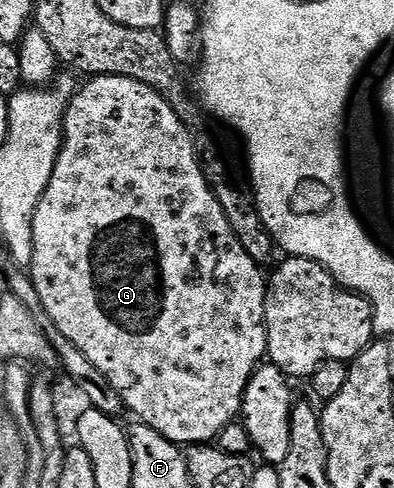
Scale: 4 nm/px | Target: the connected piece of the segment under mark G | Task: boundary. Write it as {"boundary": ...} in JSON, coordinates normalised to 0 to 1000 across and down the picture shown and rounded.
{"boundary":[[[241,154],[221,160],[208,180],[185,189],[178,211],[168,219],[168,248],[162,254],[162,275],[157,279],[157,303],[147,316],[142,338],[132,346],[132,371],[122,371],[122,379],[112,387],[112,395],[102,404],[102,412],[91,420],[91,436],[81,453],[81,502],[86,516],[81,518],[81,535],[71,549],[71,561],[81,578],[91,584],[91,600],[102,600],[102,617],[107,629],[117,637],[117,654],[137,660],[137,678],[162,689],[173,699],[183,699],[183,707],[193,707],[193,715],[203,715],[203,723],[213,723],[213,732],[223,732],[223,740],[234,740],[234,748],[244,748],[244,756],[254,756],[254,764],[264,764],[264,773],[274,773],[274,781],[284,789],[284,797],[294,797],[294,805],[305,805],[310,824],[322,844],[350,850],[358,865],[383,873],[386,879],[411,889],[426,904],[449,912],[533,912],[556,898],[556,891],[584,867],[596,865],[614,846],[614,818],[624,811],[624,799],[635,787],[635,775],[642,773],[647,760],[655,758],[660,746],[678,734],[675,723],[675,582],[678,566],[665,566],[668,549],[650,537],[640,535],[640,527],[629,527],[629,518],[619,518],[619,502],[609,502],[609,494],[599,486],[599,477],[589,477],[589,461],[579,461],[579,445],[569,445],[569,428],[558,420],[558,412],[548,404],[543,389],[528,379],[528,371],[513,352],[513,334],[503,326],[503,316],[492,303],[492,281],[482,275],[470,256],[457,248],[457,240],[447,240],[447,232],[437,223],[437,215],[426,207],[416,207],[416,199],[406,199],[406,191],[396,191],[396,182],[386,182],[376,174],[365,174],[355,166],[345,166],[335,158],[315,158],[312,154]]]}

